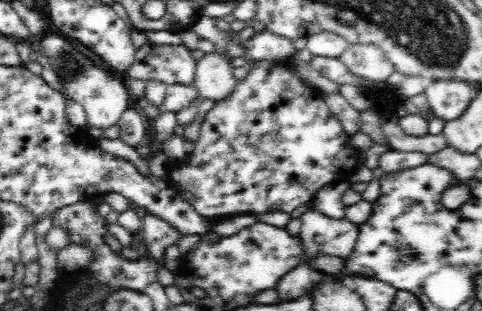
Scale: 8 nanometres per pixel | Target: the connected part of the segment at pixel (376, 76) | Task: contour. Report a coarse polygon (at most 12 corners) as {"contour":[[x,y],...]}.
{"contour":[[374,43],[348,45],[340,61],[356,77],[386,83],[396,67]]}

